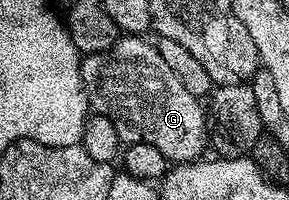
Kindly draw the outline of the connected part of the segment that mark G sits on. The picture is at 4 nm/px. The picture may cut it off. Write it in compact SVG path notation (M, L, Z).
M121 37L118 38L116 45L111 49L107 49L103 53L95 53L94 55L86 55L81 61L81 80L83 81L83 89L85 96L89 99L89 106L102 119L110 119L115 125L115 133L121 138L122 144L130 143L146 143L147 145L155 145L155 149L159 149L159 153L163 153L163 157L169 160L170 164L192 163L204 156L207 151L207 136L205 133L205 107L202 100L198 96L187 93L187 88L183 85L183 81L179 81L179 77L175 77L175 72L167 66L167 61L163 61L163 57L157 52L156 46L152 42L148 43L145 37Z

